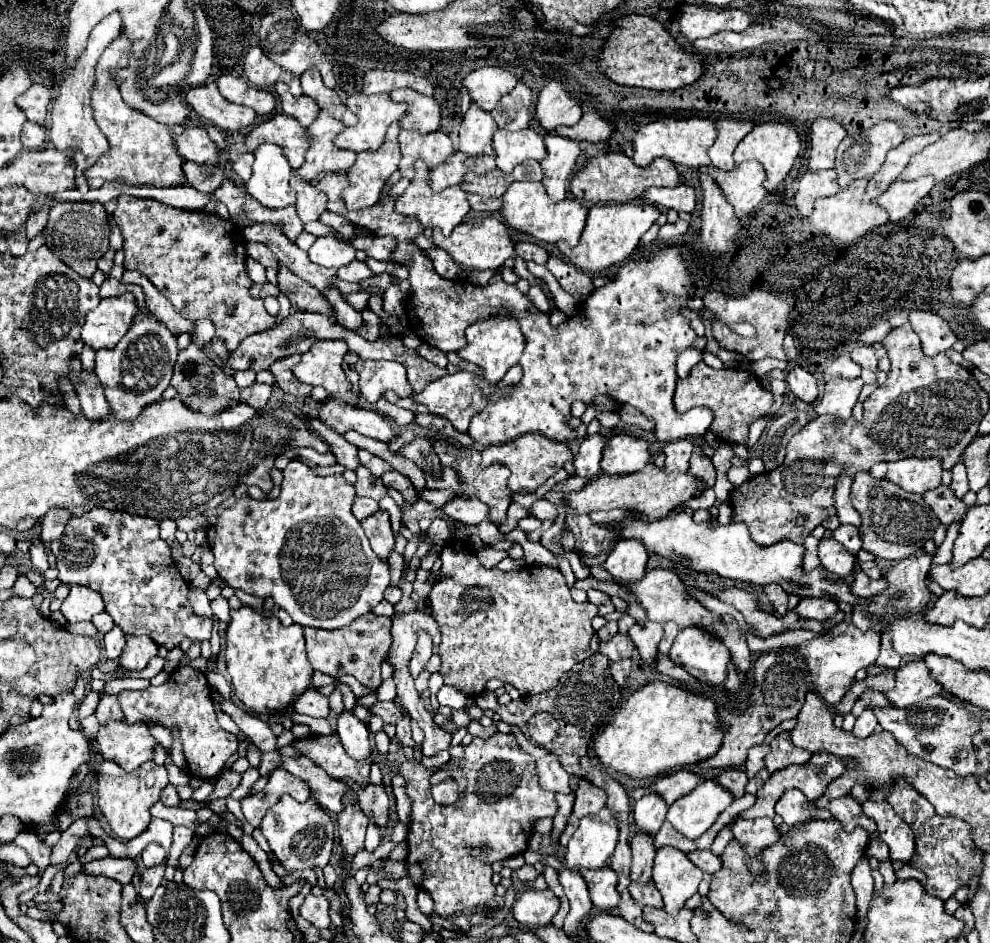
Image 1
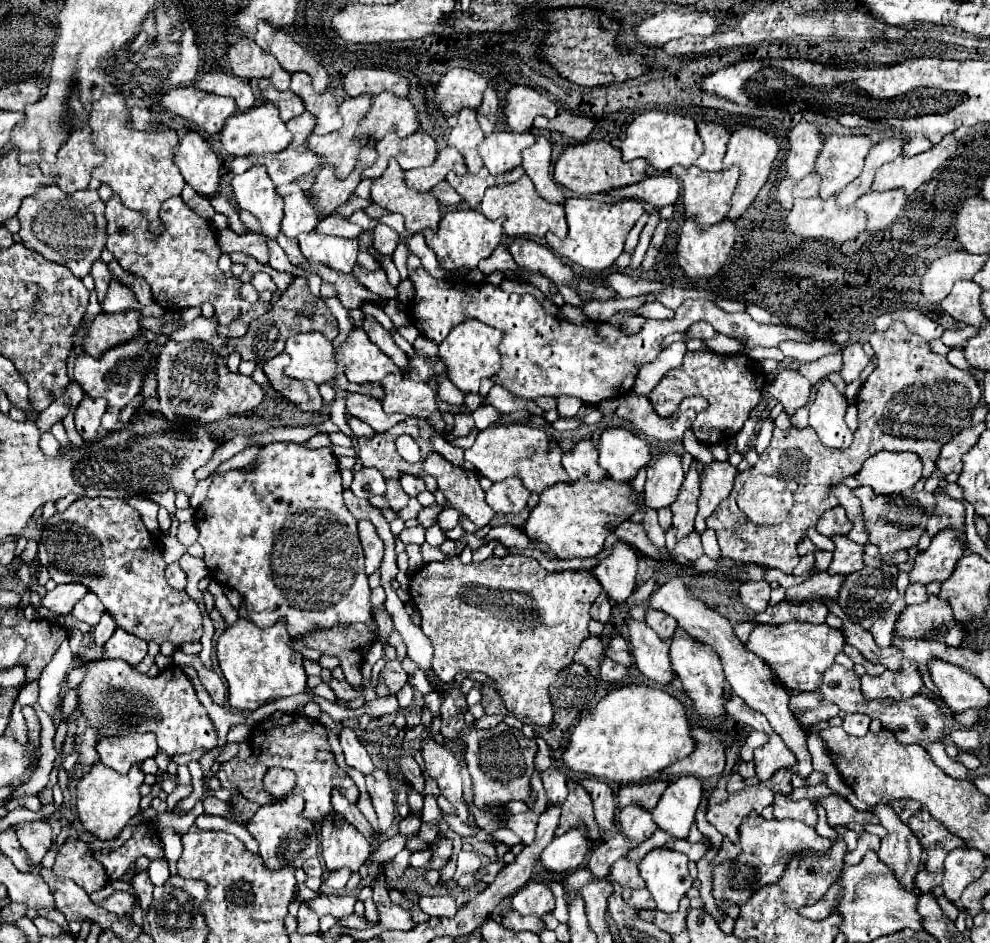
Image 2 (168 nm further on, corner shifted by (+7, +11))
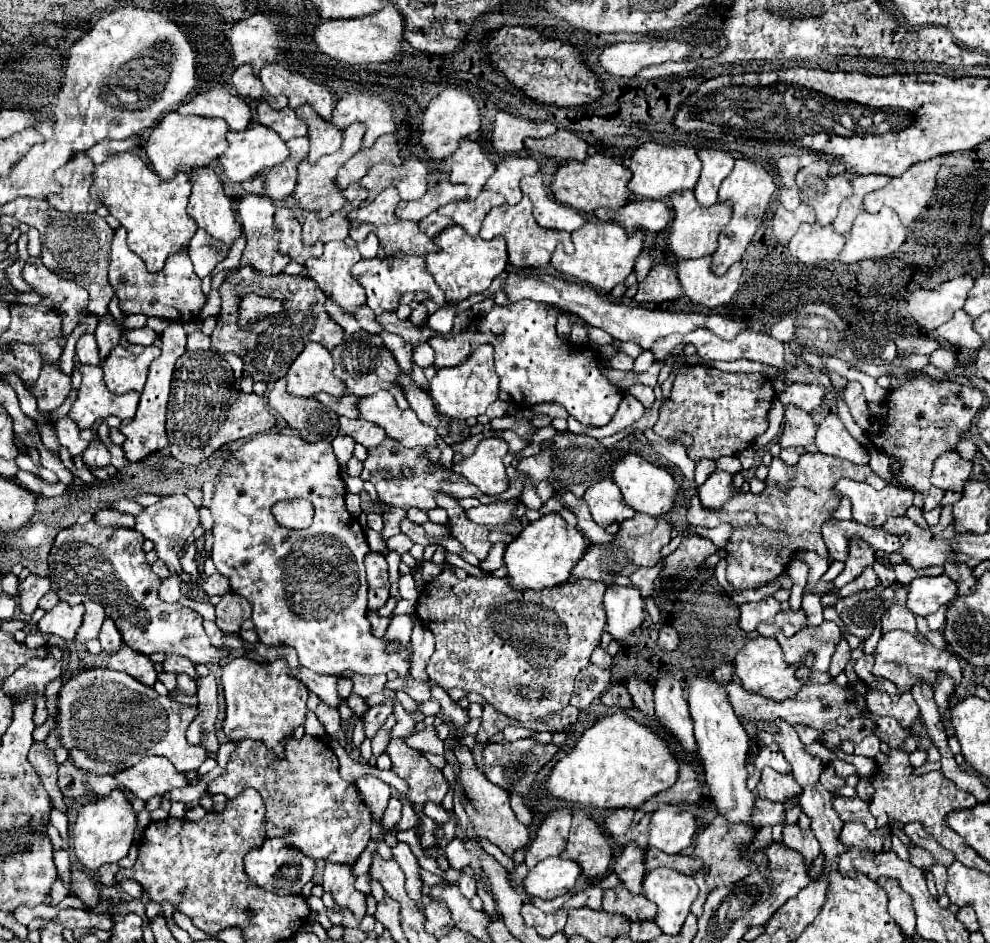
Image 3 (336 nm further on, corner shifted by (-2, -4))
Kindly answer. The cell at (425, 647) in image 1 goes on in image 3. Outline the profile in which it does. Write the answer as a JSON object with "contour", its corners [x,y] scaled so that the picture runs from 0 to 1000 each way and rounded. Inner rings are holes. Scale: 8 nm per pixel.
{"contour":[[[390,739],[390,745],[378,748],[368,756],[368,777],[372,784],[380,779],[380,775],[390,767],[390,762],[398,756],[398,741]]]}

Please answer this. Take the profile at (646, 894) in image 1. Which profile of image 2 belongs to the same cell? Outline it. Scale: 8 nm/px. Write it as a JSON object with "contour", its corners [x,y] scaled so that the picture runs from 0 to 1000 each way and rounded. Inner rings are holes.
{"contour":[[[649,942],[649,944],[631,944],[629,954],[637,959],[641,965],[662,965],[662,954],[660,950]]]}

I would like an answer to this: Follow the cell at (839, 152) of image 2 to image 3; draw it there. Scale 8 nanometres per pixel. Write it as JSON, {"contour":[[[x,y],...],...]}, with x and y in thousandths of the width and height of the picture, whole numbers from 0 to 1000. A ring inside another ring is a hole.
{"contour":[[[824,171],[808,179],[804,190],[810,215],[824,222],[828,239],[838,239],[846,228],[848,215],[861,207],[859,190],[855,186],[838,186],[836,179],[836,171]]]}

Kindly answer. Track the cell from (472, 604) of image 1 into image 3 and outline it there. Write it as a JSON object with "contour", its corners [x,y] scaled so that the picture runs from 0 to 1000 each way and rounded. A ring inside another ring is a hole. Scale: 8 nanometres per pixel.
{"contour":[[[448,606],[440,614],[430,618],[420,639],[420,654],[440,676],[440,690],[430,707],[434,720],[448,731],[465,729],[471,735],[475,733],[485,735],[505,756],[525,767],[552,765],[558,756],[570,752],[576,745],[582,716],[596,705],[596,695],[600,686],[606,682],[606,673],[612,663],[610,639],[608,639],[612,620],[586,614],[580,620],[570,618],[556,625],[537,627],[537,625],[519,625],[515,620],[515,614],[511,612],[507,616],[507,631],[499,629],[499,642],[485,644],[483,639],[487,637],[487,633],[483,633],[481,627],[471,627],[469,616],[461,612],[453,614],[446,610],[459,610],[459,608]],[[527,729],[535,729],[547,735],[547,739],[531,741],[529,737],[525,737]]]}

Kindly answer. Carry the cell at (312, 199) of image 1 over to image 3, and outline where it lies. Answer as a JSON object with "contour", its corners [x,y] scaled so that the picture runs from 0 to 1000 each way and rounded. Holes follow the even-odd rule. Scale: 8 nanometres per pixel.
{"contour":[[[281,220],[279,222],[279,236],[285,241],[283,268],[291,268],[303,281],[307,281],[307,277],[311,273],[325,270],[325,258],[317,258],[317,260],[305,258],[305,236],[297,230],[297,222]]]}

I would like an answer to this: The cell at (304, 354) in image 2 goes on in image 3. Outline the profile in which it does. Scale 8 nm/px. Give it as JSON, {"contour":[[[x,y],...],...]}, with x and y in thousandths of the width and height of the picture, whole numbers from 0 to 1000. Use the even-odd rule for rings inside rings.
{"contour":[[[311,364],[291,391],[291,417],[299,421],[317,421],[319,417],[329,415],[337,421],[345,421],[349,408],[337,400],[335,393],[337,383],[333,372],[321,364]]]}

